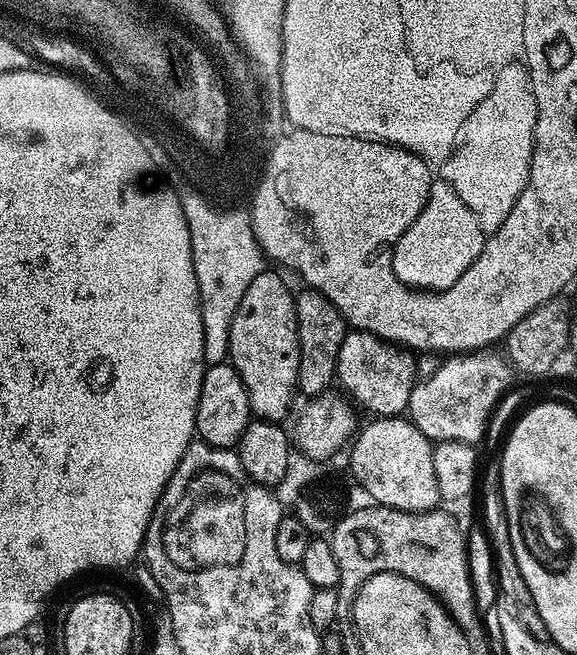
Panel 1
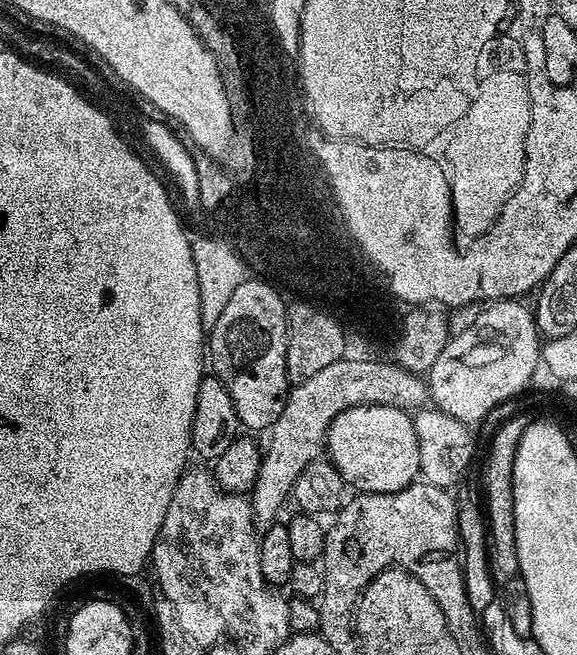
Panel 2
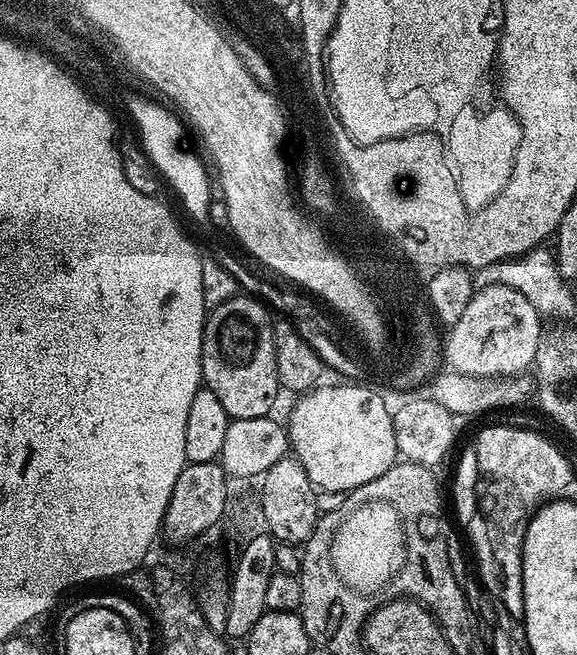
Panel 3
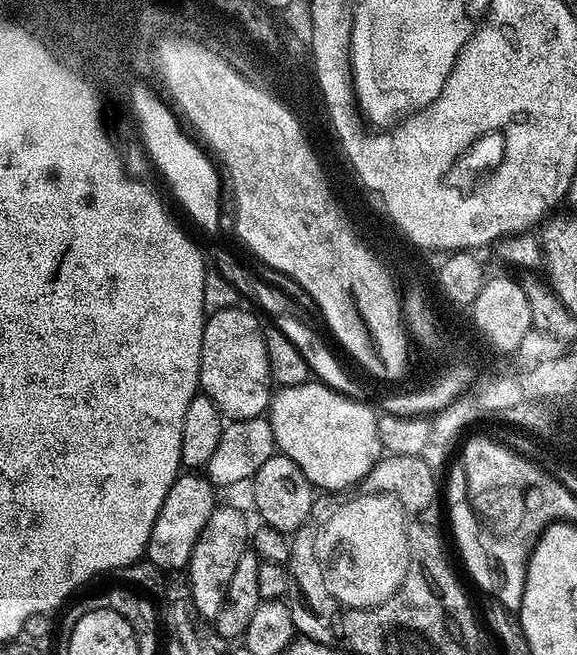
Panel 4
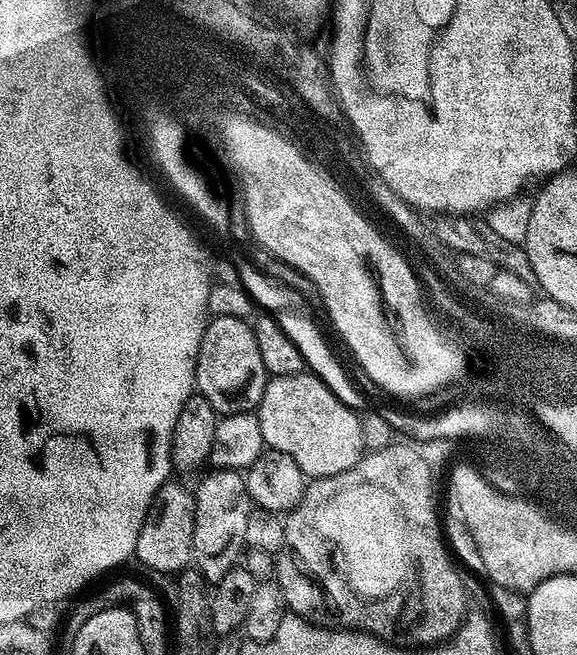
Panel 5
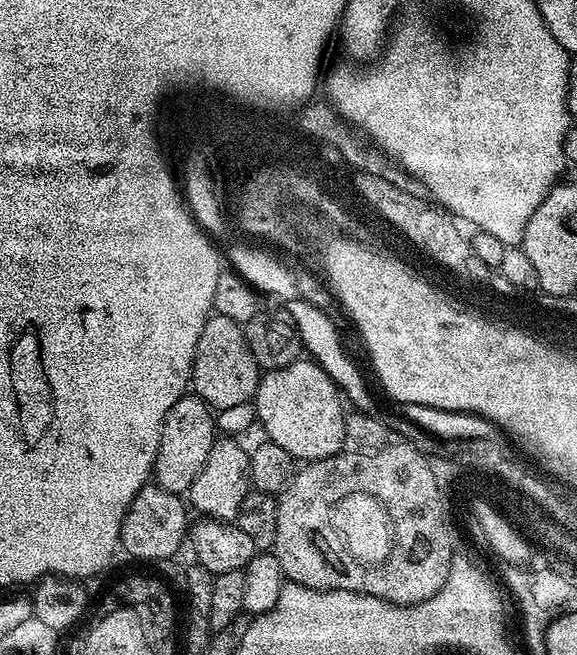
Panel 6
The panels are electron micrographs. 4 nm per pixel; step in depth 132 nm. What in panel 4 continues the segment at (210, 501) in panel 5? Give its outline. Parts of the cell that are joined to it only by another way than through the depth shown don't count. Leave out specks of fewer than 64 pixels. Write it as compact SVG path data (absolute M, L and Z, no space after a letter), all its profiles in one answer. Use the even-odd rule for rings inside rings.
M219 507L212 511L206 526L199 535L191 552L191 561L186 569L186 579L191 586L192 601L198 612L207 620L214 620L224 604L228 582L238 559L247 551L250 540L250 524L234 510Z

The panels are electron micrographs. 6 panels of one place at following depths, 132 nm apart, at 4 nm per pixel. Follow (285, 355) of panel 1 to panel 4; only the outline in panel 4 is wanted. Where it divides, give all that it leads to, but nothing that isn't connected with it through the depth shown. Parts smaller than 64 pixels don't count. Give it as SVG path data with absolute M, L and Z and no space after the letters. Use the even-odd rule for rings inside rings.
M244 306L211 313L204 321L200 355L200 388L229 421L254 419L267 413L274 391L266 358L264 328Z

